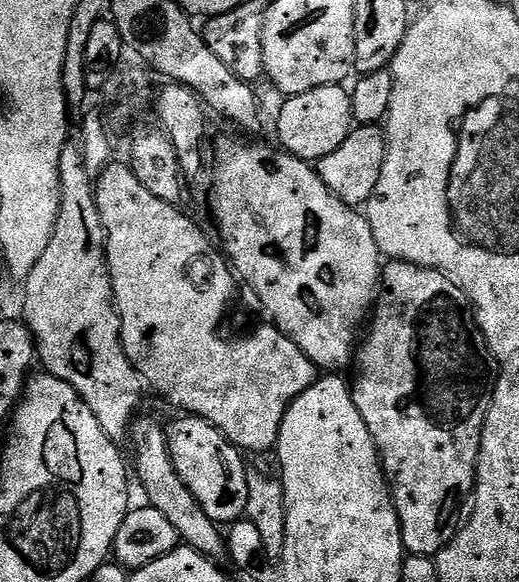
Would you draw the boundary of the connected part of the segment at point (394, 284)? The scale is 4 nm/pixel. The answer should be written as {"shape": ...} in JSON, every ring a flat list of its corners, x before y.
{"shape":[[399,261,389,262,382,271,382,286,378,291,374,310,371,312,370,322,366,327,366,334,354,355,355,371,356,380,351,380,350,383,352,400,358,413,362,413,362,417,370,429,370,437,376,442,376,451,380,454,380,466,384,469,384,477,388,480,388,489,392,492,392,503,396,506,396,512,400,518,400,532,402,533,404,550,408,555,434,557,460,530,466,504,473,498,476,490,476,462,480,452,480,438,484,422,488,416,488,407,492,403,492,388,494,386,493,357,488,351,484,334,476,325,475,312,471,303,463,289,457,285,456,280,443,275,440,271,431,271,429,267,419,267,413,263]]}

